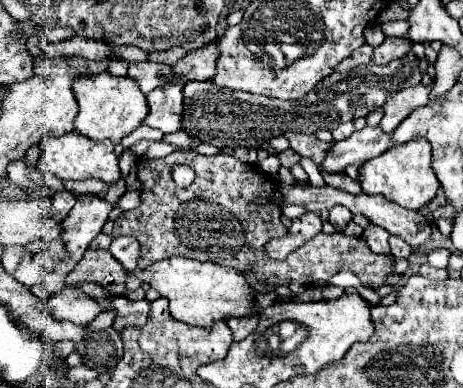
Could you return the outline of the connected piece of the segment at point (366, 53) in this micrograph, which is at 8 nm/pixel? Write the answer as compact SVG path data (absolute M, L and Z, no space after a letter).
M365 42L365 44L363 44L361 48L357 48L349 58L345 58L343 62L339 62L339 66L335 66L335 70L347 72L347 70L351 70L351 68L355 68L355 66L359 66L359 64L369 64L371 58L373 58L373 46Z

